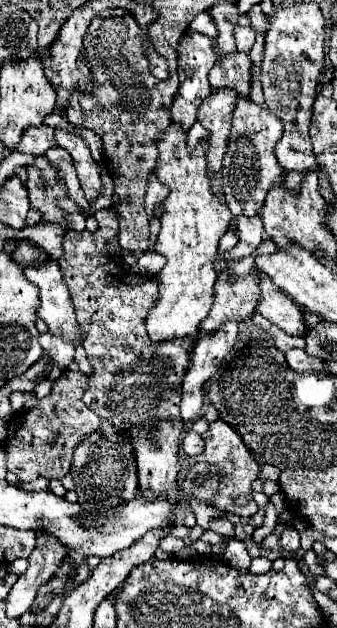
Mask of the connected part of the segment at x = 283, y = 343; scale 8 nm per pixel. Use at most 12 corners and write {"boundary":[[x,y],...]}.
{"boundary":[[254,314],[254,322],[262,326],[278,350],[304,348],[304,338],[288,336],[270,324],[264,316]]}

